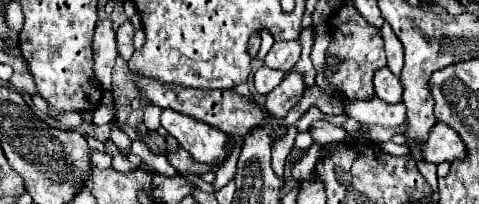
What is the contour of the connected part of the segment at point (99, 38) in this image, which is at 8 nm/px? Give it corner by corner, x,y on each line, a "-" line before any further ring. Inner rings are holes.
100,19
98,21
96,31
94,31
94,39
92,39
92,47
94,47
96,79
100,81
100,87
104,91
108,91
110,81
112,81
112,67
114,67
114,61
118,57
112,19

